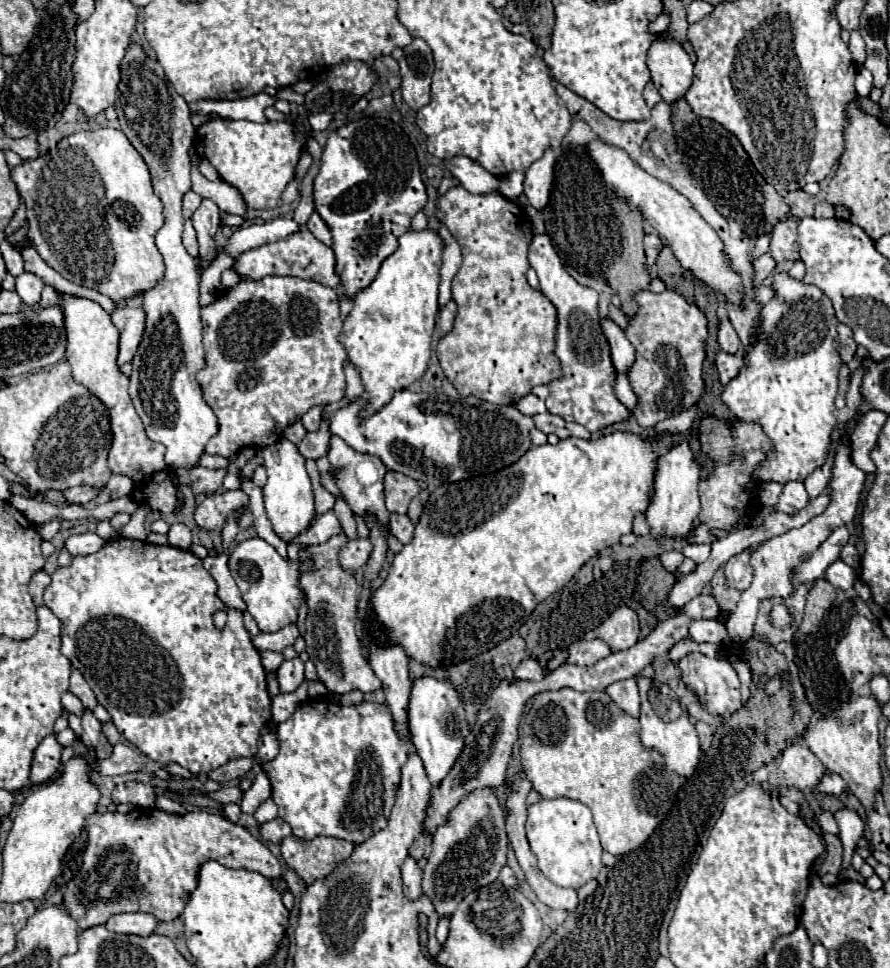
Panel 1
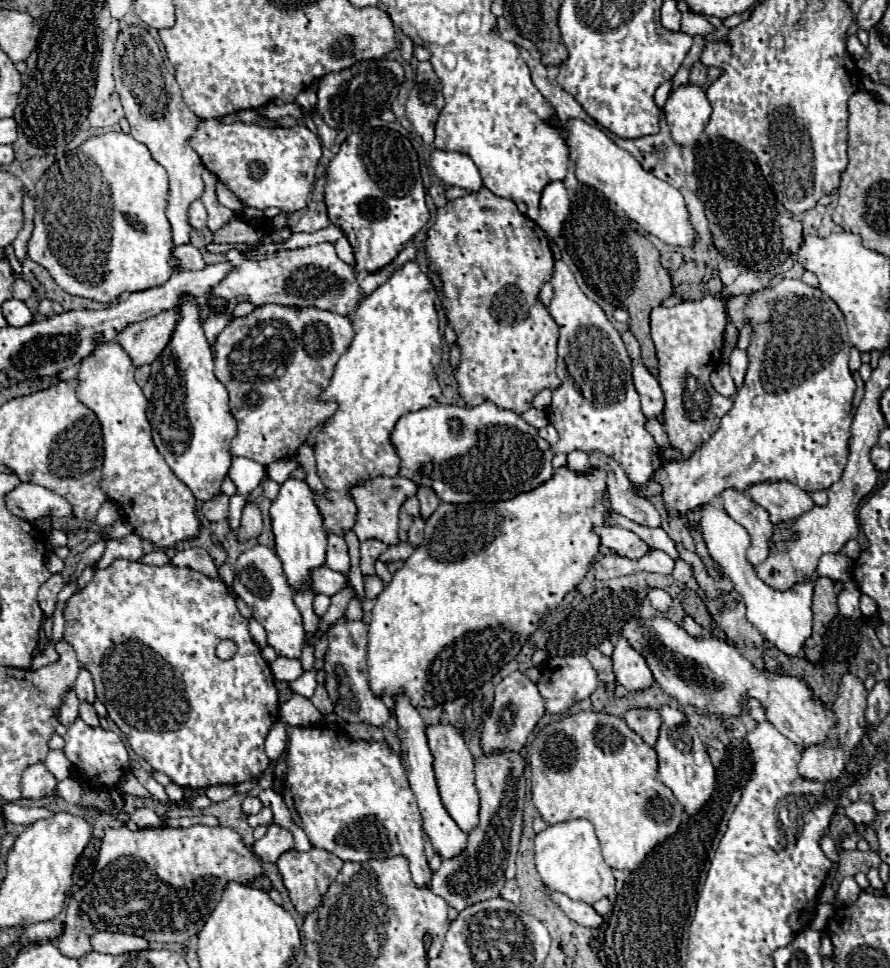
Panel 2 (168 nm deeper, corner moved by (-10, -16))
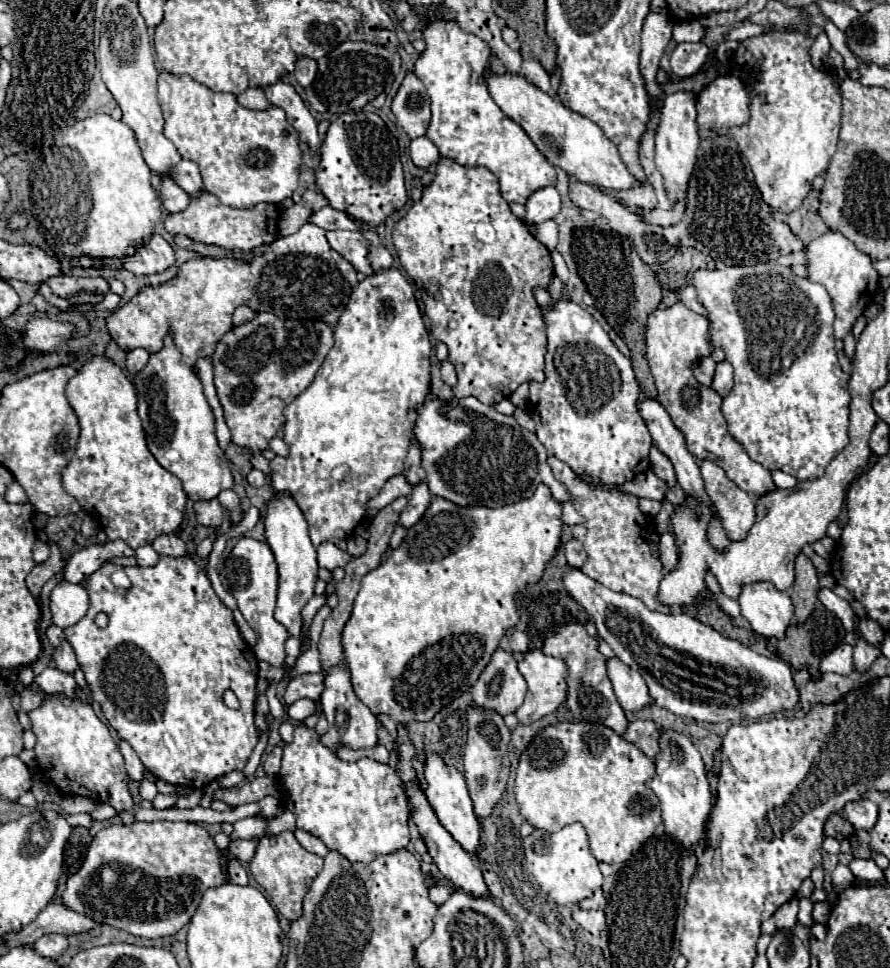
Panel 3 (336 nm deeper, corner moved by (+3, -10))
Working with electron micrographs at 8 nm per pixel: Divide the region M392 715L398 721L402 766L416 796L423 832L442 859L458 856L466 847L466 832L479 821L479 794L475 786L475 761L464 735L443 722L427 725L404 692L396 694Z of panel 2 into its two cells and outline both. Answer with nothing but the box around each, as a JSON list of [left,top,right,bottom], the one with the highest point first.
[[392,692,467,859],[426,722,479,833]]

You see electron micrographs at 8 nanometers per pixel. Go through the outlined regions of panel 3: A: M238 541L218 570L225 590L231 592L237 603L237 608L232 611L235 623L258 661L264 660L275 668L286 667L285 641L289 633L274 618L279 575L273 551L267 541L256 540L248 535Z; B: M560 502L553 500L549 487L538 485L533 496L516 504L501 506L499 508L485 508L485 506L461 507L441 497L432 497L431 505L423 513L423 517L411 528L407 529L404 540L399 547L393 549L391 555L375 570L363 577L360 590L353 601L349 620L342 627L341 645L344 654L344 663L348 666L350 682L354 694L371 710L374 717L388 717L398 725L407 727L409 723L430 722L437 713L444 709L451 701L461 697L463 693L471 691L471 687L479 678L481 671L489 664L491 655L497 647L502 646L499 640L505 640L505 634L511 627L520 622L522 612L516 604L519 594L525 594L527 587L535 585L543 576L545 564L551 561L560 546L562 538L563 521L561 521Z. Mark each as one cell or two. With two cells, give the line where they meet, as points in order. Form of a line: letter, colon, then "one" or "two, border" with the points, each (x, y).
A: two, border (237, 606), (246, 623), (255, 634), (256, 642), (252, 648)
B: one

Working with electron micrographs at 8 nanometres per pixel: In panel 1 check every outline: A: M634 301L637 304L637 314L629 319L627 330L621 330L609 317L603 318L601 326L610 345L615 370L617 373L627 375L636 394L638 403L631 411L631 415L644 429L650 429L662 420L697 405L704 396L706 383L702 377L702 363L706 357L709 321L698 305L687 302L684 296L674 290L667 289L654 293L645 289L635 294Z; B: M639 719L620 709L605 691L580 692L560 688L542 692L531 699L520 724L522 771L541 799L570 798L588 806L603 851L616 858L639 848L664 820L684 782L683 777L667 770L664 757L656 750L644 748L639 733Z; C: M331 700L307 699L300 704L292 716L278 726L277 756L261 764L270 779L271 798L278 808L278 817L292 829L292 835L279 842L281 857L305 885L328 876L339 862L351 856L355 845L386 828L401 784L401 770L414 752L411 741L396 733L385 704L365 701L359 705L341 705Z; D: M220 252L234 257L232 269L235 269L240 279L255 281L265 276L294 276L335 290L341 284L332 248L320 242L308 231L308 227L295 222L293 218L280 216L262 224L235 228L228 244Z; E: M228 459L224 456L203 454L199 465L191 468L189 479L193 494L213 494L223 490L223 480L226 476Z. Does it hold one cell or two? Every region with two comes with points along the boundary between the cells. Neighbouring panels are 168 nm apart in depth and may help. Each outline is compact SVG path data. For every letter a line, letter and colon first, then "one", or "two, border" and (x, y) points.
A: two, border (625, 331), (627, 339), (635, 349), (635, 359), (628, 369), (627, 375)
B: one
C: two, border (292, 835), (304, 839), (312, 839), (318, 835), (330, 835), (346, 839), (354, 845)
D: two, border (304, 228), (294, 231), (281, 239), (264, 243), (253, 249), (247, 249), (234, 259)
E: two, border (199, 465), (214, 469), (224, 469)

